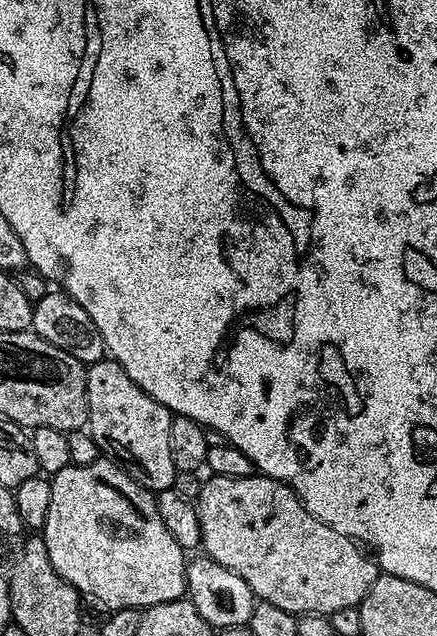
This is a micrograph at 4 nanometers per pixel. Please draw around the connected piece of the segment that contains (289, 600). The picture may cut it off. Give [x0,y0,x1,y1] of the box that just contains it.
[195,474,379,616]

